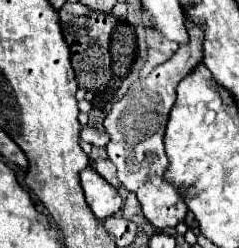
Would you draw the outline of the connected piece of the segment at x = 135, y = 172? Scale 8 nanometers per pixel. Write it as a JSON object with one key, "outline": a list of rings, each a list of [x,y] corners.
{"outline":[[[185,18],[185,28],[189,34],[189,42],[181,44],[179,50],[167,62],[159,64],[147,78],[135,80],[127,94],[111,106],[109,114],[103,120],[103,126],[109,134],[109,144],[105,146],[107,156],[117,168],[119,182],[137,196],[145,218],[161,230],[175,228],[179,222],[183,222],[187,214],[187,206],[179,188],[165,182],[163,178],[169,166],[163,148],[163,136],[169,120],[169,110],[175,104],[175,88],[203,58],[203,30],[189,18]]]}

